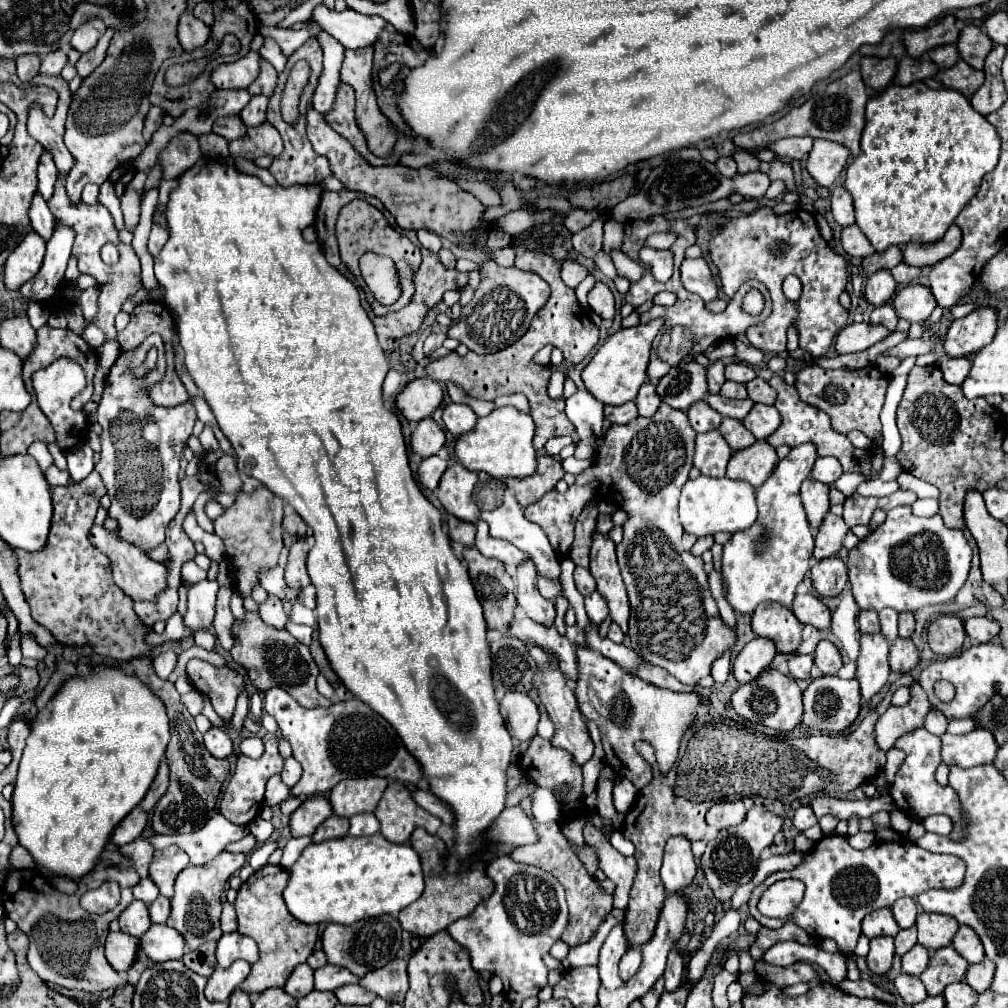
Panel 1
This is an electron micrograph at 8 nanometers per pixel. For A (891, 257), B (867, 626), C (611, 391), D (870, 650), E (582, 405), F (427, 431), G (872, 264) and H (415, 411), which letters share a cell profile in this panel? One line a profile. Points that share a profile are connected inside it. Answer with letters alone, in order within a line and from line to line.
A G
B
C
D
E
F
H

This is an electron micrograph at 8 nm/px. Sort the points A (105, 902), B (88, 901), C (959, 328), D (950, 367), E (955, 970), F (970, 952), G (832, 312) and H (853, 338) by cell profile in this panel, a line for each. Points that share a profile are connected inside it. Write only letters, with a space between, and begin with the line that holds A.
A B
C
D
E
F
G
H

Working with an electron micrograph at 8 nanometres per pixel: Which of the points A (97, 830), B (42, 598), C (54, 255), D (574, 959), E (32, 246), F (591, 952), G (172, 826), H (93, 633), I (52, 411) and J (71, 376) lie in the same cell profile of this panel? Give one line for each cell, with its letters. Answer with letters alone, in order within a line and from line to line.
A
B H
C
D F
E
G
I J

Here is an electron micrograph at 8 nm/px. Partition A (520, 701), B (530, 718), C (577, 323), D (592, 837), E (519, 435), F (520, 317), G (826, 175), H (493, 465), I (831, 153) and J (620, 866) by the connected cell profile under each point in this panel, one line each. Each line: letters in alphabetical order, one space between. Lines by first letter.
A B
C
D J
E H
F
G I

